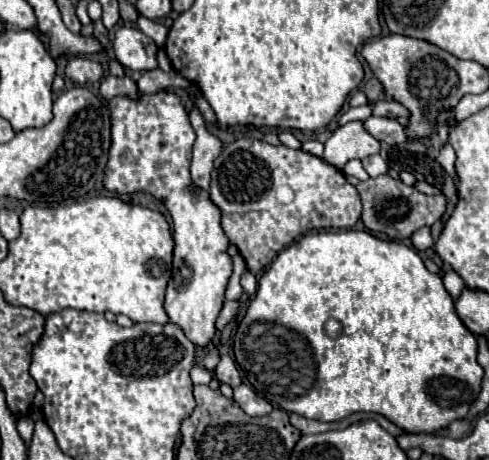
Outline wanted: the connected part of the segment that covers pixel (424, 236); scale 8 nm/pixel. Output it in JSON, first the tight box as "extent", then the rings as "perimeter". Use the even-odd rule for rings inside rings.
{"extent":[411,226,433,250],"perimeter":[[[425,226],[425,228],[415,230],[415,232],[411,234],[411,244],[413,244],[413,248],[417,248],[417,250],[427,250],[427,248],[431,248],[431,246],[433,246],[433,238],[431,238],[429,228]]]}

